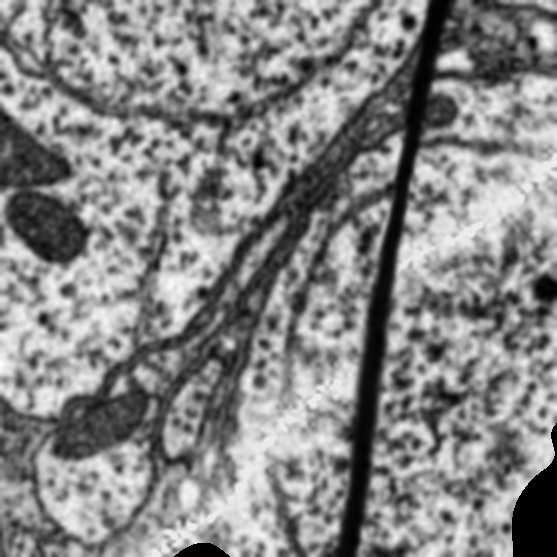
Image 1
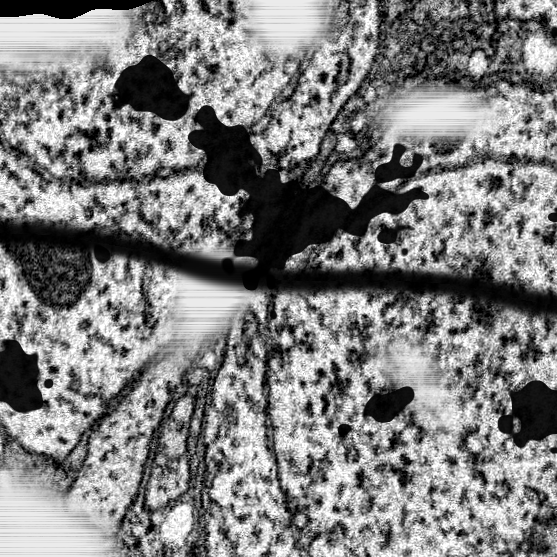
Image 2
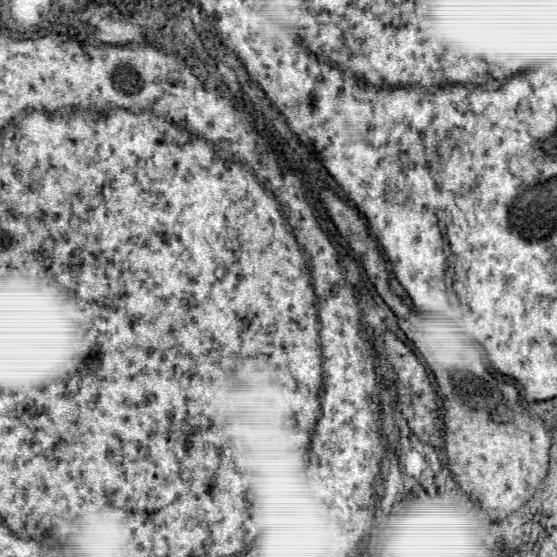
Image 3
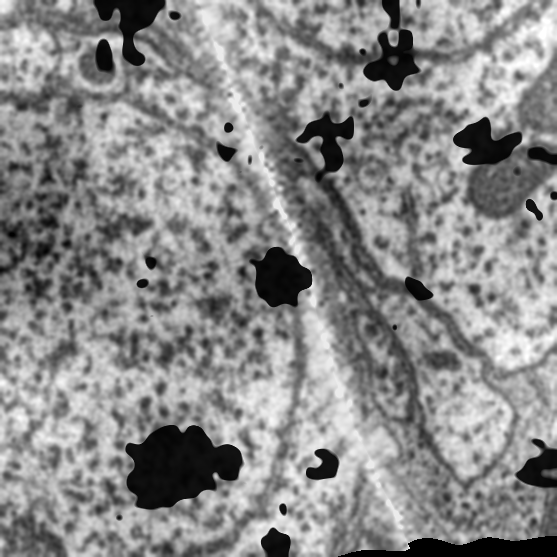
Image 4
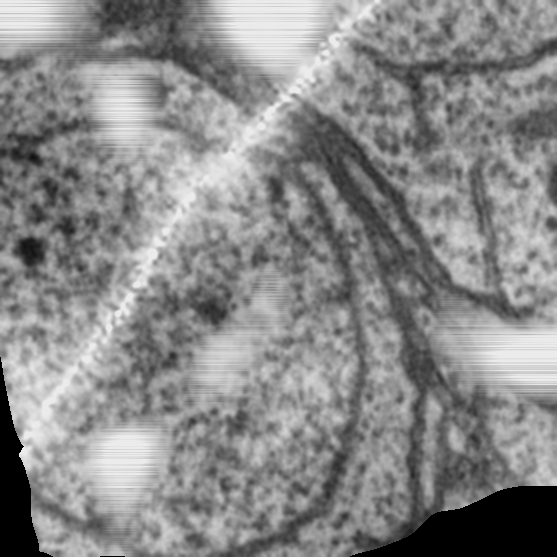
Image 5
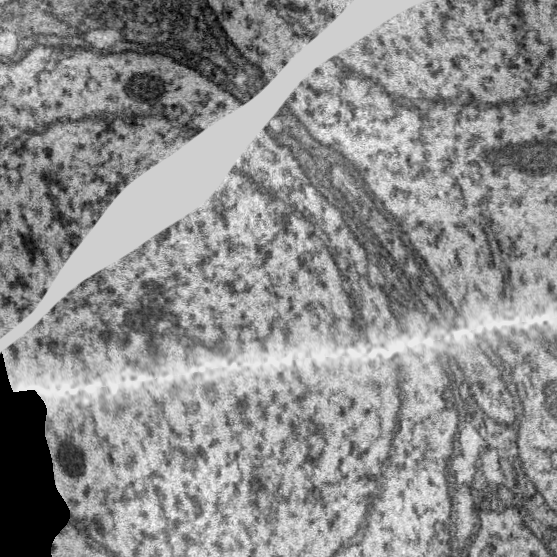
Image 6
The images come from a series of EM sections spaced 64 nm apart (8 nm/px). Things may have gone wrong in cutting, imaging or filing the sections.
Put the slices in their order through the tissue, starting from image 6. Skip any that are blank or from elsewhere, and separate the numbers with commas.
6, 5, 1, 3, 4, 2

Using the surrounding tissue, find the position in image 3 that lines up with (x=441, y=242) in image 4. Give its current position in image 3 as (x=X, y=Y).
(x=475, y=270)

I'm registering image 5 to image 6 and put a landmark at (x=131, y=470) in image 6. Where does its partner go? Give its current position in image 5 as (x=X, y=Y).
(x=86, y=431)

